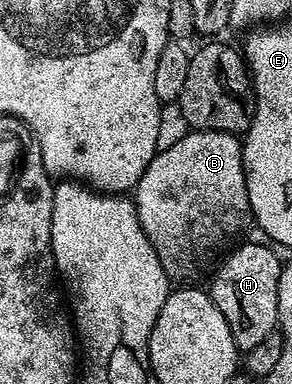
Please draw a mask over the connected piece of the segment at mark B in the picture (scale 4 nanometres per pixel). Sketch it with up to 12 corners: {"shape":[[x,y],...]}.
{"shape":[[192,129],[135,186],[169,276],[248,221],[242,141]]}

